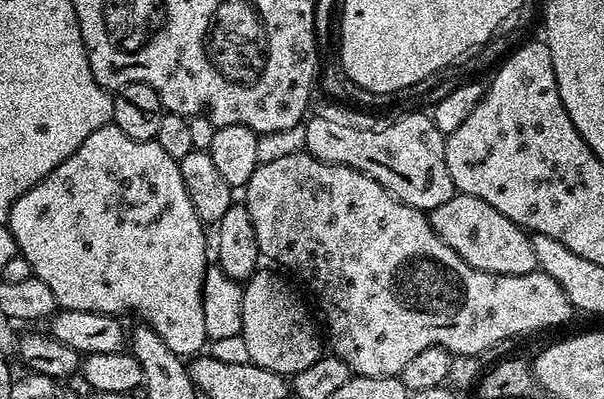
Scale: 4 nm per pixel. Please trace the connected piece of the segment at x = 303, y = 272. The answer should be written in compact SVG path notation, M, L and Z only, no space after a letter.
M306 150L294 152L285 154L285 158L273 158L273 162L259 164L257 170L253 170L253 178L249 178L249 182L245 185L246 192L245 203L249 210L249 218L253 220L253 230L257 230L260 257L267 259L268 256L269 259L284 264L315 295L315 300L319 303L319 312L327 323L325 340L330 351L337 358L341 358L341 362L348 364L356 376L399 376L403 367L412 358L417 358L421 350L434 347L444 348L456 356L479 356L502 340L511 340L514 336L525 335L526 332L539 332L542 328L555 328L558 324L565 323L573 314L573 307L565 290L557 281L549 278L549 274L536 270L520 276L506 276L489 274L485 270L469 266L469 262L465 262L465 258L461 258L457 250L452 250L450 246L445 246L445 242L441 242L424 209L401 202L396 196L389 194L389 190L385 190L381 182L369 178L355 168L344 164L327 164Z

